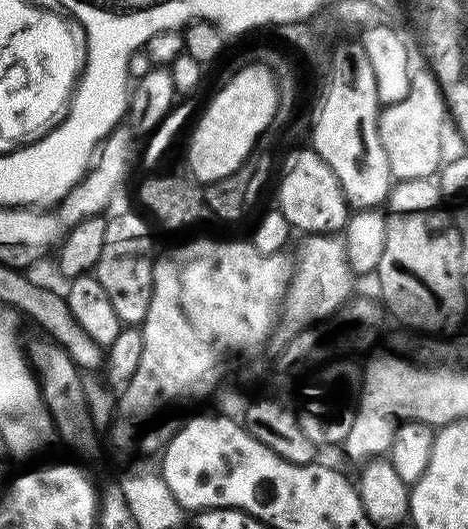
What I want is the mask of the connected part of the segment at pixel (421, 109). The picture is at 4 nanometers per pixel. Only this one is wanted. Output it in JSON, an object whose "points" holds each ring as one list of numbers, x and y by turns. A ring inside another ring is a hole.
{"points":[[427,68,413,70,411,88,407,96,398,102,390,102,382,109,379,136,383,140,383,148,387,148,387,161,391,164,394,179,406,182,420,178,433,178,443,165,441,153,445,150,445,126,447,130,447,111,435,76]]}

